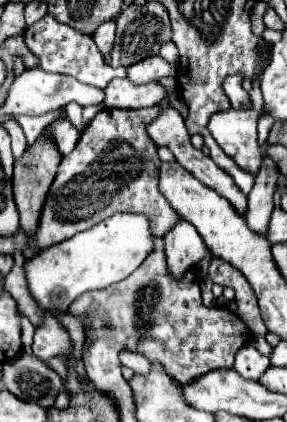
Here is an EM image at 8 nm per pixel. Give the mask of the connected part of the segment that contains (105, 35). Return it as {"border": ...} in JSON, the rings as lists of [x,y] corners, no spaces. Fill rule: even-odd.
{"border":[[[110,20],[101,24],[93,35],[93,39],[104,57],[112,51],[115,32],[116,23],[114,20]]]}

